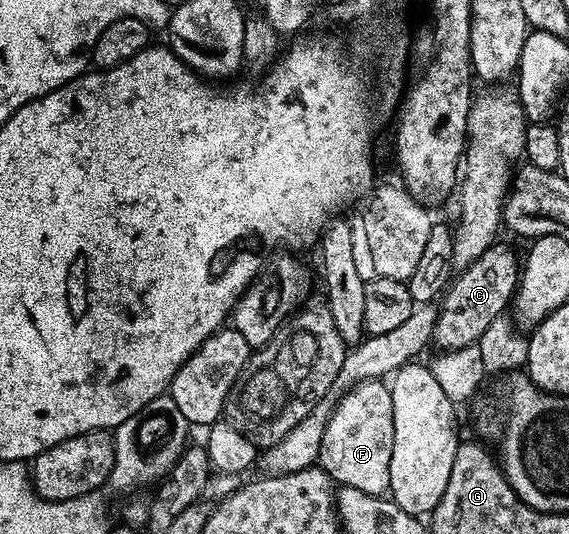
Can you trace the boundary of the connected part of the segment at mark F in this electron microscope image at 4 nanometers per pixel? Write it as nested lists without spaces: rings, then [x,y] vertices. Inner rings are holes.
[[[382,380],[361,382],[351,390],[346,391],[337,399],[336,405],[330,411],[330,419],[324,428],[324,438],[320,440],[320,450],[317,461],[321,469],[330,475],[338,486],[360,488],[360,492],[368,492],[379,496],[389,491],[389,464],[392,459],[393,444],[393,414],[392,396],[389,385]]]

